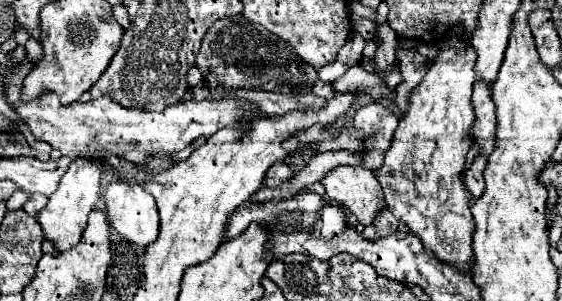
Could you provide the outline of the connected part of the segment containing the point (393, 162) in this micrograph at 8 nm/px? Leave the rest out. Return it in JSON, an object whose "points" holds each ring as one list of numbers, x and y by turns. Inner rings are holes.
{"points":[[442,50,436,56,436,60,430,66,430,72,410,94,408,112,400,118,392,144,388,152,384,154,384,166,378,172,378,182,384,190,386,208,400,222,404,222,408,230,422,240,424,248,432,250,440,262,460,272,472,272,472,258,474,258,472,254,474,218,470,214,472,194,468,192,462,180,462,172,466,166,466,154,474,144,474,138,470,136,472,124,476,122,476,116,472,112,472,102,470,102,472,84,476,82,474,64,476,64,474,50,466,50,466,52]]}

